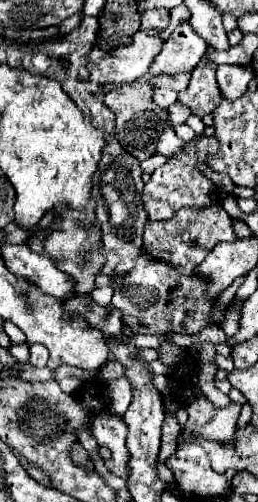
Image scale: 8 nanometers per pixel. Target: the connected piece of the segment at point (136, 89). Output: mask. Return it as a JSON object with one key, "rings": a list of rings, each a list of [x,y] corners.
{"rings":[[[129,84],[119,90],[111,90],[105,96],[105,106],[115,114],[115,140],[137,160],[147,160],[157,152],[157,140],[167,124],[167,112],[151,102],[151,84]]]}

